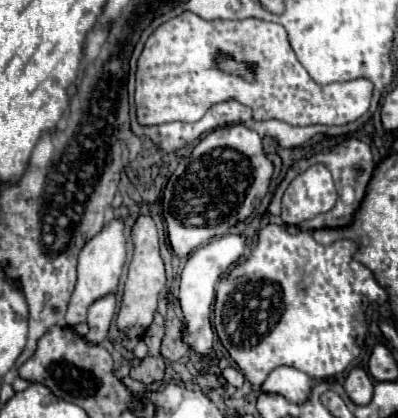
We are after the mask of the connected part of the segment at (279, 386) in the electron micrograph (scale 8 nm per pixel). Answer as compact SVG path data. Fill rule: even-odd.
M280 366L274 368L266 382L262 384L262 392L274 392L274 394L282 394L286 396L290 402L304 402L310 396L310 388L312 388L312 380L302 374L300 370L288 368L288 366Z

